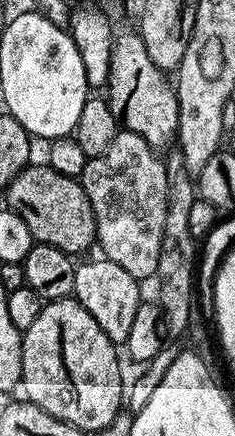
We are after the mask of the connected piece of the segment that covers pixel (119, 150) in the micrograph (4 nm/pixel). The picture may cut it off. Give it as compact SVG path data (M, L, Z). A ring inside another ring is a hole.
M121 129L118 130L115 141L111 143L107 152L101 154L99 157L86 160L85 167L79 176L79 182L81 187L84 189L84 192L87 193L88 201L91 203L93 217L96 219L95 241L98 248L101 247L102 249L102 251L100 251L102 256L115 262L115 264L122 266L122 268L126 270L127 273L131 274L133 279L136 280L153 276L157 273L159 249L162 247L163 225L166 224L168 204L168 169L166 164L161 159L159 161L155 155L156 152L149 146L149 144L143 141L143 137L139 137L138 134Z

